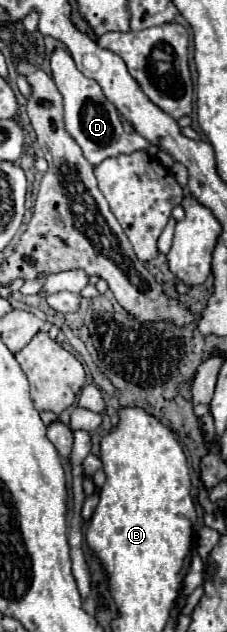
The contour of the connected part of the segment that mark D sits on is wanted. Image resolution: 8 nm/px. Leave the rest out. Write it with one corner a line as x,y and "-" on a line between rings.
63,49
53,51
51,55
51,71
53,71
53,81
63,95
63,105
65,105
65,129
67,133
77,141
77,145
83,151
83,157
95,167
107,157
117,157
123,153
133,153
133,151
145,151
149,155
155,155
159,147
151,145
147,139
141,135
129,135
121,127
119,113
111,101
103,95
101,87
97,81
85,77
73,63
71,55

